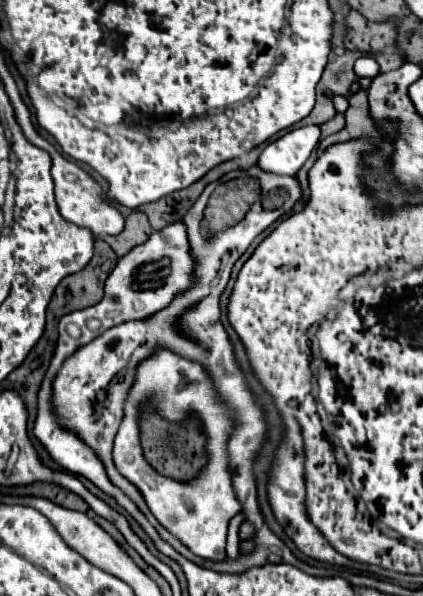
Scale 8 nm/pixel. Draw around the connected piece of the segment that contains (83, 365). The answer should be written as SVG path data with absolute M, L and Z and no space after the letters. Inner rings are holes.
M169 308L157 312L155 316L147 320L137 320L137 322L125 322L121 326L115 326L107 332L103 332L99 338L89 342L87 346L77 348L63 366L59 368L55 380L53 380L53 414L59 422L61 428L73 432L77 438L81 438L93 452L97 452L99 460L105 464L105 472L109 480L121 488L123 494L127 494L141 512L149 512L141 492L127 480L123 478L111 460L111 448L113 448L113 438L117 434L117 426L123 420L123 402L127 398L127 392L133 384L133 372L137 362L145 358L145 342L163 342L163 320L169 318ZM95 402L101 404L97 410Z

